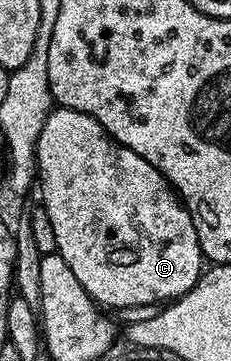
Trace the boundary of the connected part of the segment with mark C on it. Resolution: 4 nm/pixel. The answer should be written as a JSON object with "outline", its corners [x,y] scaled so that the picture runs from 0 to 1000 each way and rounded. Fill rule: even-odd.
{"outline":[[[242,294],[225,302],[203,319],[203,332],[177,346],[177,368],[156,391],[152,438],[160,443],[160,496],[169,507],[186,504],[177,568],[212,590],[229,648],[247,657],[242,698],[273,715],[281,734],[299,734],[299,745],[316,745],[333,778],[351,778],[351,801],[368,801],[368,812],[385,812],[385,823],[411,831],[433,853],[511,856],[558,845],[645,845],[649,839],[706,845],[727,834],[775,828],[801,812],[818,812],[818,801],[835,801],[835,789],[853,789],[866,762],[887,748],[887,720],[870,679],[853,668],[853,634],[835,623],[827,593],[810,587],[775,543],[740,526],[740,510],[706,493],[697,476],[658,452],[628,446],[628,435],[576,424],[576,413],[558,413],[502,385],[481,382],[398,319],[333,313],[294,296]]]}

